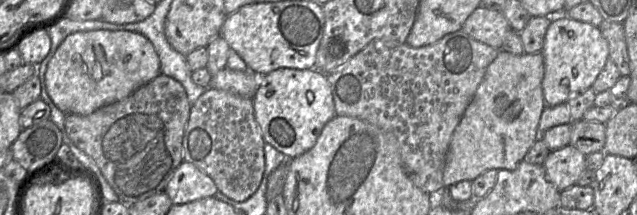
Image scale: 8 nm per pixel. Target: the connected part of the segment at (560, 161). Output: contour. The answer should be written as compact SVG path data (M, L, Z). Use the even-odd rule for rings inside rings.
M572 145L550 151L542 164L546 178L559 192L575 185L586 169L586 155Z

